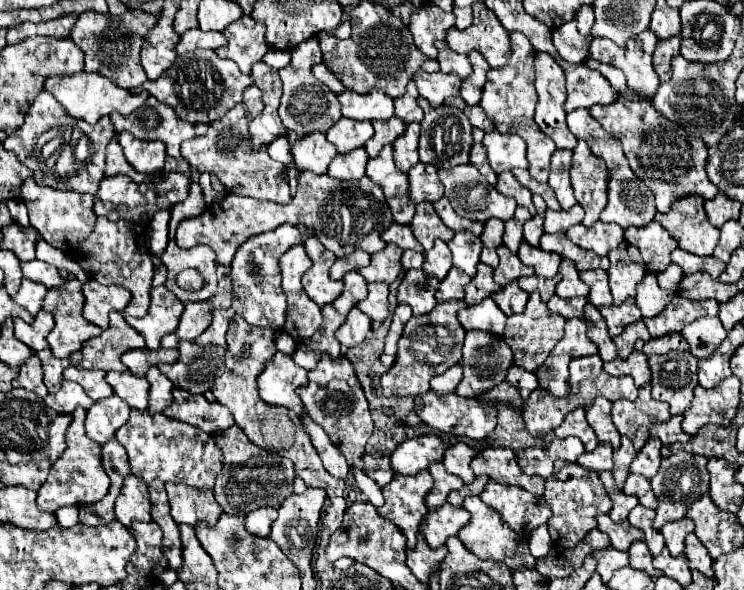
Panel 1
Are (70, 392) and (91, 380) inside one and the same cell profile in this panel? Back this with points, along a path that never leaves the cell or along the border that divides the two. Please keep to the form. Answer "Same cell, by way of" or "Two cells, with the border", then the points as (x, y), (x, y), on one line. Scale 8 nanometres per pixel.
Two cells, with the border (64, 380), (79, 383), (79, 385), (81, 385), (81, 387), (85, 389), (87, 395), (89, 395), (89, 397), (93, 399), (94, 402)

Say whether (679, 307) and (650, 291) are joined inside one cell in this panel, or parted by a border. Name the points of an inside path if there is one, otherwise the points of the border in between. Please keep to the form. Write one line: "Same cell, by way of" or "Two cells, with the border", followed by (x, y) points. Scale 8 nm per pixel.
Two cells, with the border (642, 319), (659, 315), (677, 293)

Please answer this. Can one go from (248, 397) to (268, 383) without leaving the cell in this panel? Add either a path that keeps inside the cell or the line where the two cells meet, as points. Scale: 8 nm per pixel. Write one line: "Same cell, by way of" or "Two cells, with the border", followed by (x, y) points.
Two cells, with the border (277, 351), (257, 377), (259, 395), (265, 403), (288, 407), (299, 415)

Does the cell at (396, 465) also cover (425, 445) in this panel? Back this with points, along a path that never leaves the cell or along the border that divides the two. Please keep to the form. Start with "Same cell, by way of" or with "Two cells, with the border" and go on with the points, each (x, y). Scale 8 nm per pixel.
Same cell, by way of (413, 452)

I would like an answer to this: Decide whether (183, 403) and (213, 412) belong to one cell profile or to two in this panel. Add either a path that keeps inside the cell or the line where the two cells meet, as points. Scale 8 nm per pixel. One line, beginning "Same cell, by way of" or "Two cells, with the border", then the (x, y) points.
Same cell, by way of (197, 410)

